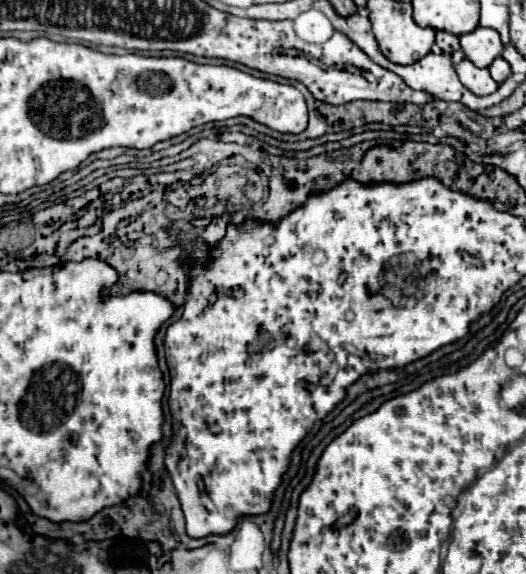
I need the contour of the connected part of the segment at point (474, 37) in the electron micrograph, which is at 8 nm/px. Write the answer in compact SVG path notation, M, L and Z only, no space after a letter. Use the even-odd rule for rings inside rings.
M477 27L475 31L461 35L459 43L465 57L473 61L477 67L489 67L491 61L503 51L499 33L495 33L495 29L485 27Z

